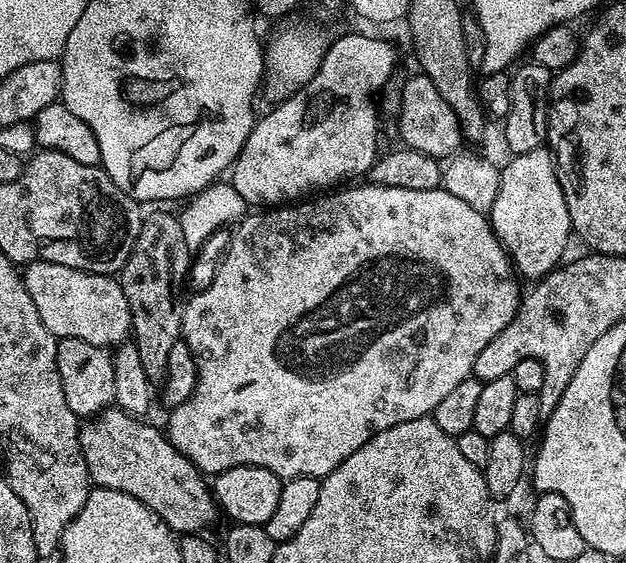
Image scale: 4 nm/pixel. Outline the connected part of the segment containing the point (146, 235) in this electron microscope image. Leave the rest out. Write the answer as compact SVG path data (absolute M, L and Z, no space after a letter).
M154 212L142 221L136 246L120 273L124 298L130 307L132 343L138 347L144 374L151 384L158 386L170 371L172 346L182 339L182 283L190 272L192 251L185 244L179 217L173 212Z

